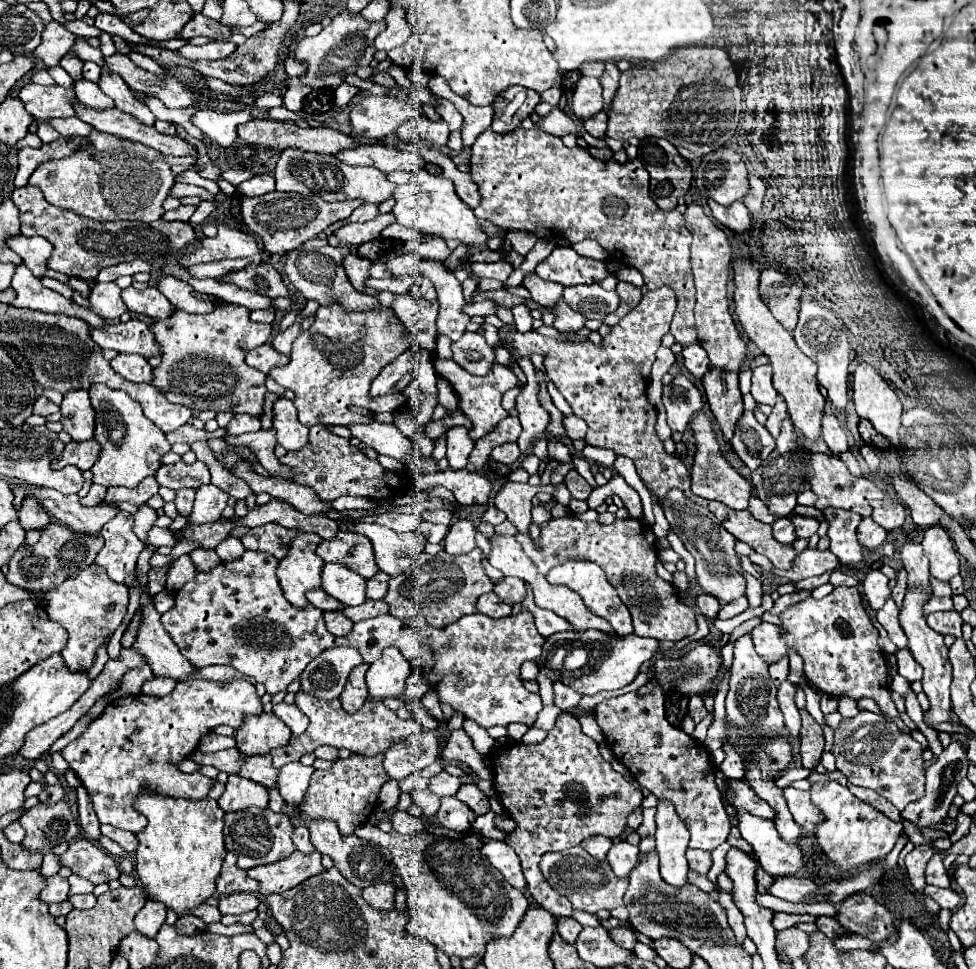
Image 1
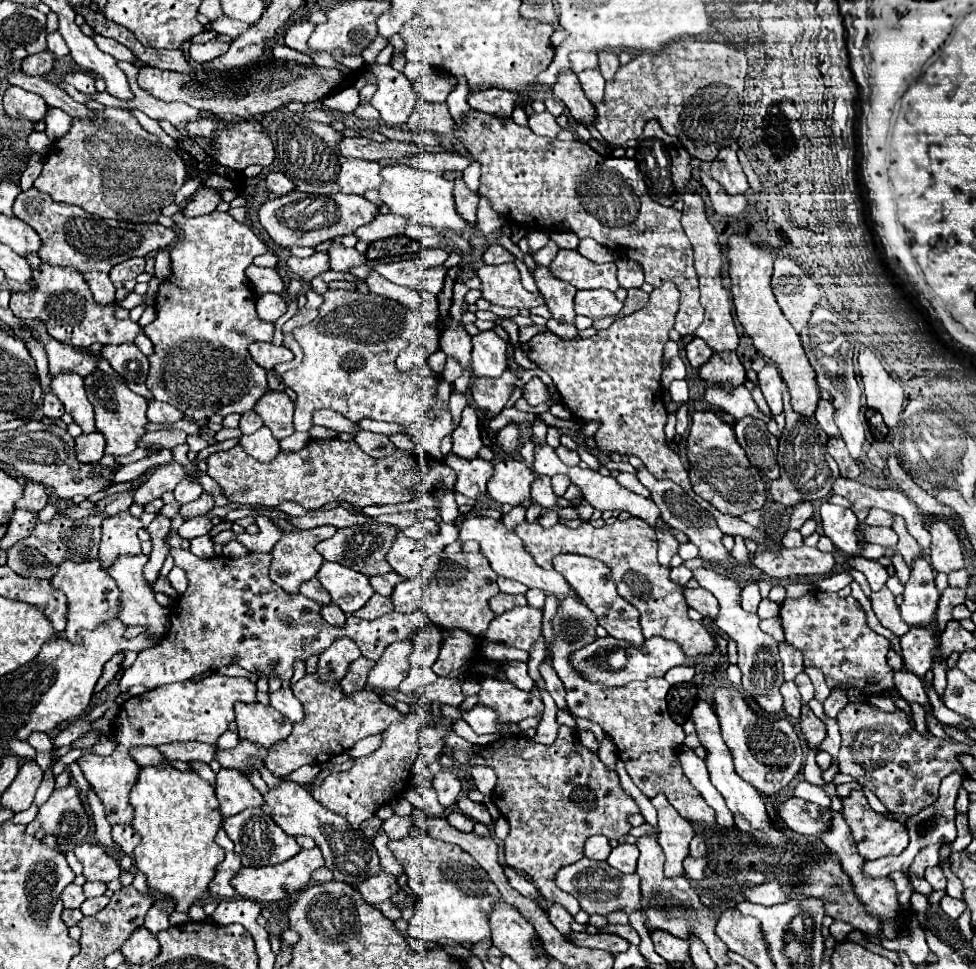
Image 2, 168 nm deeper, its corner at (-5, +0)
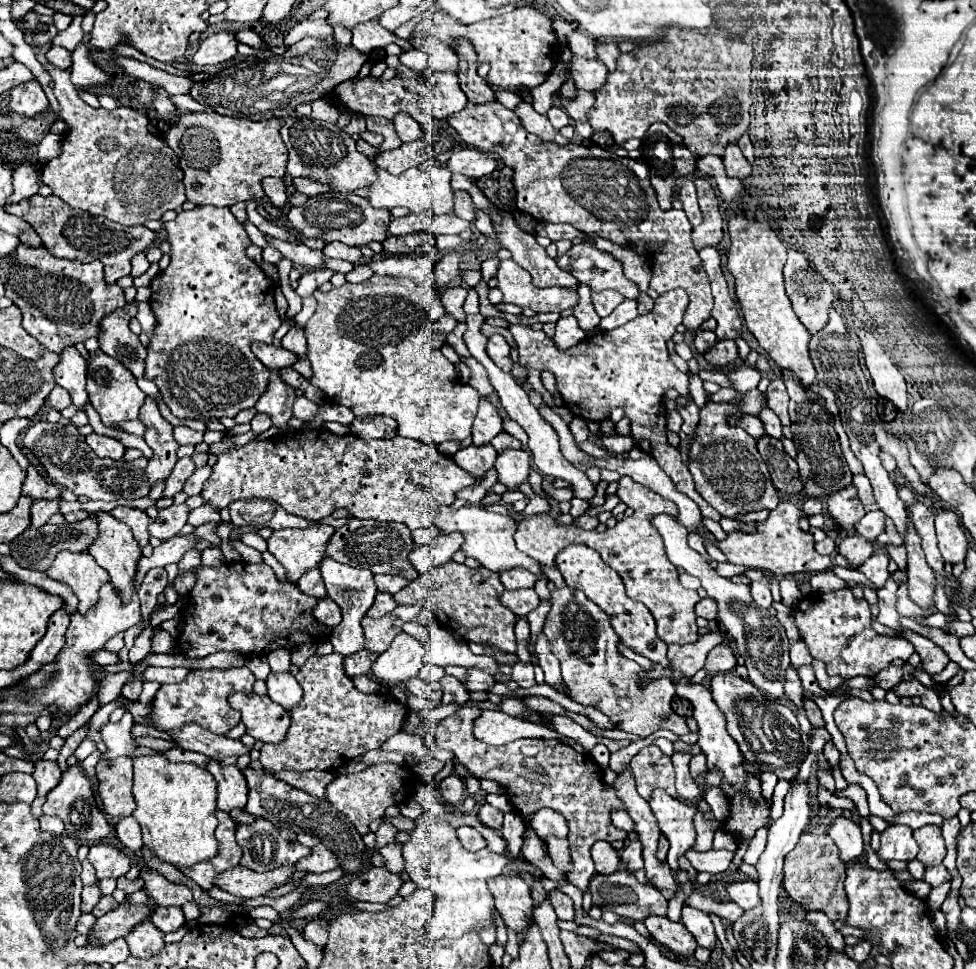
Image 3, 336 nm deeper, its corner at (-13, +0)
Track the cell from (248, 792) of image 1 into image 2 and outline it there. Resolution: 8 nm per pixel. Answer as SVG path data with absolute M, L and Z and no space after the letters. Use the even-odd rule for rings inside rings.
M221 768L217 772L215 794L223 818L235 816L245 808L255 808L263 804L263 796L251 786L251 782L239 770L233 768Z

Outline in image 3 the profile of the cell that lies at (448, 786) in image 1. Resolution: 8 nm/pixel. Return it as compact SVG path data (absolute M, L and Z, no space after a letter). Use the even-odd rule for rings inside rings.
M449 774L447 778L441 780L439 792L441 792L441 796L443 796L447 802L459 804L459 802L463 802L463 798L465 798L465 786L463 786L463 780L461 780L459 776L455 776L455 774Z

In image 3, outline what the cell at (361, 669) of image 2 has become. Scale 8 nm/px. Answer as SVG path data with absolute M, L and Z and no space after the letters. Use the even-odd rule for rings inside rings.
M367 650L365 652L357 652L355 656L347 656L345 658L345 672L349 678L355 678L355 676L367 676L371 674L371 664L375 662L375 656L369 654Z

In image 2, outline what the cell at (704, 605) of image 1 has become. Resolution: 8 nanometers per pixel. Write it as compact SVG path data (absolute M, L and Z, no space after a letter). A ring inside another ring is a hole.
M685 588L685 600L687 600L689 608L695 608L705 618L715 618L715 614L719 612L715 596L711 592L707 592L705 588L695 588L695 590Z

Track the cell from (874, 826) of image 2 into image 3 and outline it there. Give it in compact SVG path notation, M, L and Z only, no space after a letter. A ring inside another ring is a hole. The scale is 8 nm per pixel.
M893 824L881 834L879 858L887 860L913 860L917 856L917 844L913 840L913 830L903 824Z

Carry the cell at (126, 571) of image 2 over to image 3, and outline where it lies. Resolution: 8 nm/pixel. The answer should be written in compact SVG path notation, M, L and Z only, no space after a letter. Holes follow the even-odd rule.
M101 512L99 514L99 538L93 542L93 546L89 548L89 554L97 560L97 564L101 568L105 568L111 576L111 584L115 586L115 590L119 592L123 604L127 604L131 600L131 594L135 592L137 584L135 584L135 576L137 576L137 564L141 554L139 544L135 544L135 538L131 536L131 530L115 520L113 516L109 516L109 512Z

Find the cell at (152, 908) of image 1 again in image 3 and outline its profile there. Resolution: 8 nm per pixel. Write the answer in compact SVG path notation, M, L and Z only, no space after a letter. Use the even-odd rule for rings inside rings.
M157 906L153 912L151 922L163 932L175 932L179 926L185 924L185 916L183 910L179 906Z

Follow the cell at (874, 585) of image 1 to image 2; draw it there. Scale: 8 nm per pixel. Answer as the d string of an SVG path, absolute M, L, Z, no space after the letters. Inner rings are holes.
M855 554L855 556L847 558L847 564L851 568L855 568L855 570L861 570L867 576L867 582L869 582L869 586L871 586L873 592L881 590L885 586L887 578L889 578L887 570L879 562L875 562L875 560L867 560L867 558L861 558L861 556Z

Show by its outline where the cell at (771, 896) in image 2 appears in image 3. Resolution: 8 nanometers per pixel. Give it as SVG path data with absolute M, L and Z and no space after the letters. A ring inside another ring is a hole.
M743 880L743 882L735 882L727 888L729 892L729 898L733 902L737 902L743 910L749 910L749 908L755 908L761 898L759 898L759 888L753 880Z

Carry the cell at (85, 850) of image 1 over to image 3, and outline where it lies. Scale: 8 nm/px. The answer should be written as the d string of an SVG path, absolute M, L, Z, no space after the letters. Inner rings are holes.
M107 842L93 844L89 854L87 854L87 860L97 870L99 880L125 876L129 872L129 868L131 868L129 858L121 850L117 850L113 844L107 844Z

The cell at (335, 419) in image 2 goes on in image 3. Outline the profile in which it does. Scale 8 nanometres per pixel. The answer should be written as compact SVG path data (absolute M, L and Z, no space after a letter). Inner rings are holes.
M297 396L295 404L293 404L293 416L303 420L303 422L311 422L315 416L319 414L319 406L311 400L307 400L305 396Z

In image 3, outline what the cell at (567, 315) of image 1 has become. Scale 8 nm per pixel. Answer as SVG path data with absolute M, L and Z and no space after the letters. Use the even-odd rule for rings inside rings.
M503 212L503 218L505 218L503 226L499 228L495 226L501 246L507 248L517 260L517 264L531 274L535 286L539 288L559 286L567 290L577 290L579 282L571 274L563 272L557 266L557 262L547 256L545 248L535 242L535 236L523 232L509 212Z

